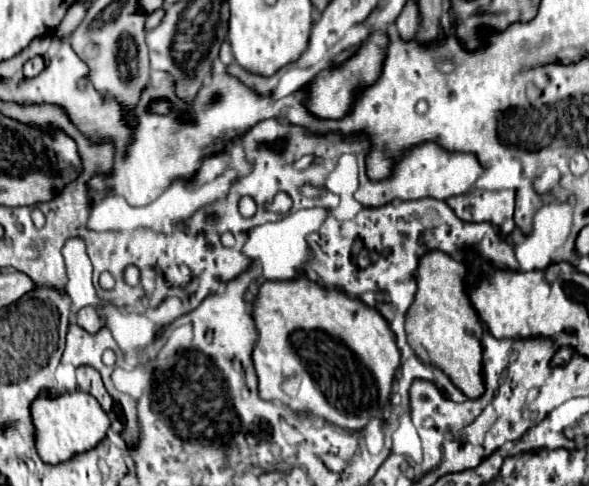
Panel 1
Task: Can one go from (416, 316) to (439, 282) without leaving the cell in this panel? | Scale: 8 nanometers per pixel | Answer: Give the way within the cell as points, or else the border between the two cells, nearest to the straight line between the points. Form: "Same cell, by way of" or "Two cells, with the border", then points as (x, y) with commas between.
Same cell, by way of (425, 287)

